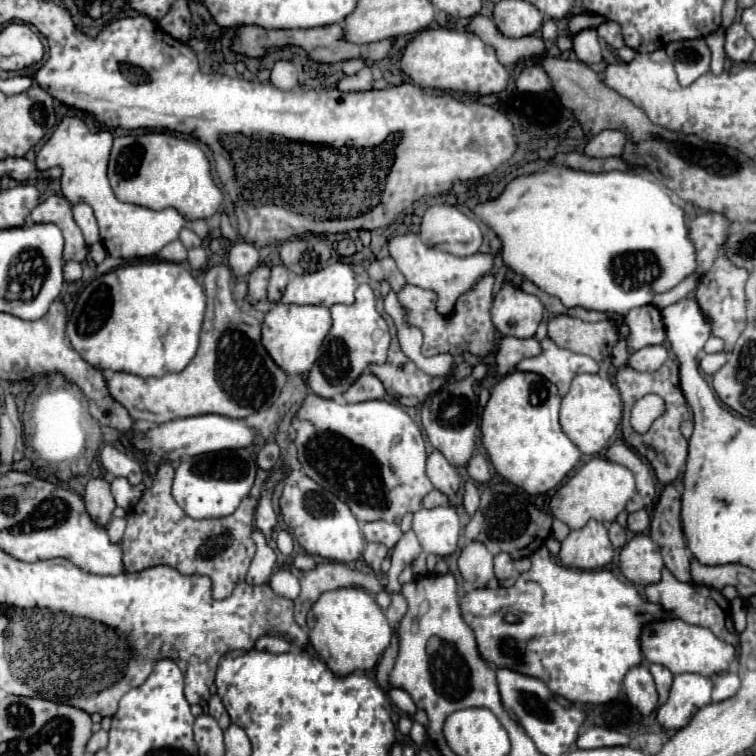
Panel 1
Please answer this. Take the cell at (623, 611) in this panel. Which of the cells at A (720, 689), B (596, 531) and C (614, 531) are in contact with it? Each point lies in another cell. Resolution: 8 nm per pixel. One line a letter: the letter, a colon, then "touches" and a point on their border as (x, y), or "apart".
A: apart
B: touches (579, 568)
C: apart

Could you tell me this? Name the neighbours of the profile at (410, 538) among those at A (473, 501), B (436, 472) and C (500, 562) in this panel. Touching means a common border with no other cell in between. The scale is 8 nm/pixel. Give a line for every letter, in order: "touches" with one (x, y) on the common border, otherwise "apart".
A: apart
B: apart
C: apart

